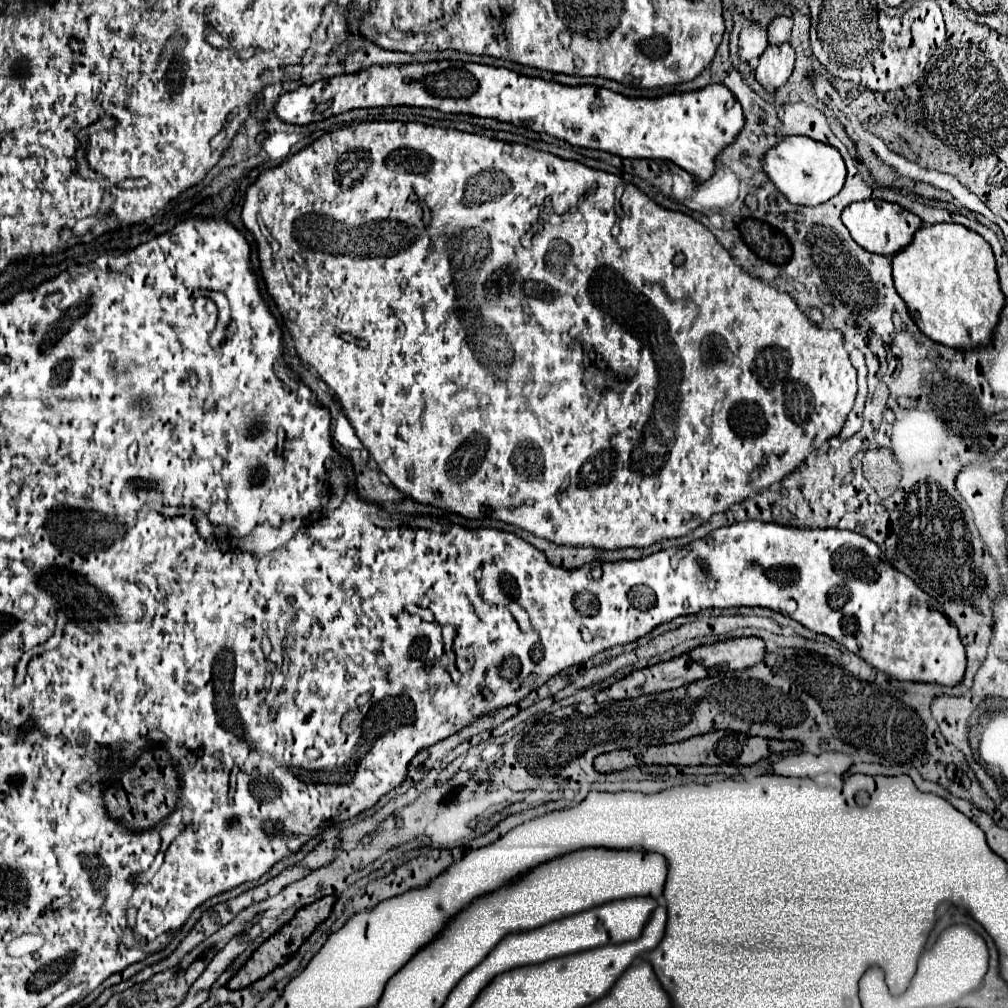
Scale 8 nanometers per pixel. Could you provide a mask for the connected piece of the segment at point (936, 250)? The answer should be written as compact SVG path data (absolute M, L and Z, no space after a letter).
M922 225L908 247L892 257L892 275L898 295L906 301L918 329L954 349L974 349L990 343L1004 295L990 245L964 225Z

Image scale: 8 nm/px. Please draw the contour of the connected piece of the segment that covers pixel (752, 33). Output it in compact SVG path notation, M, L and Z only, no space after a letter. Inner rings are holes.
M746 25L740 31L740 43L738 43L738 55L746 63L756 63L758 57L766 51L768 39L766 29L762 25Z

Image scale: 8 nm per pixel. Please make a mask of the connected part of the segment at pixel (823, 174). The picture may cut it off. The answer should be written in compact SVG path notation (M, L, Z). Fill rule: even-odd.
M804 135L784 137L780 143L770 147L762 157L762 169L790 203L812 207L838 195L846 177L846 165L840 153L832 145L814 141Z

